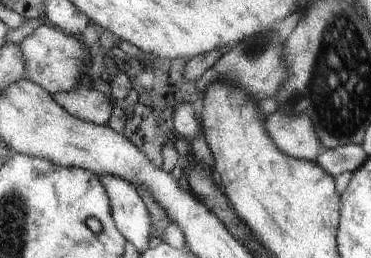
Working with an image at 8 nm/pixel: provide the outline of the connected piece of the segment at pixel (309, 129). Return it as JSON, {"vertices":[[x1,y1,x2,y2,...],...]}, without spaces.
{"vertices":[[277,110,265,118,265,125,274,144,282,152,294,158,315,161,316,157,326,149,319,139,318,133,315,131,315,126,308,115,289,115,283,110]]}

